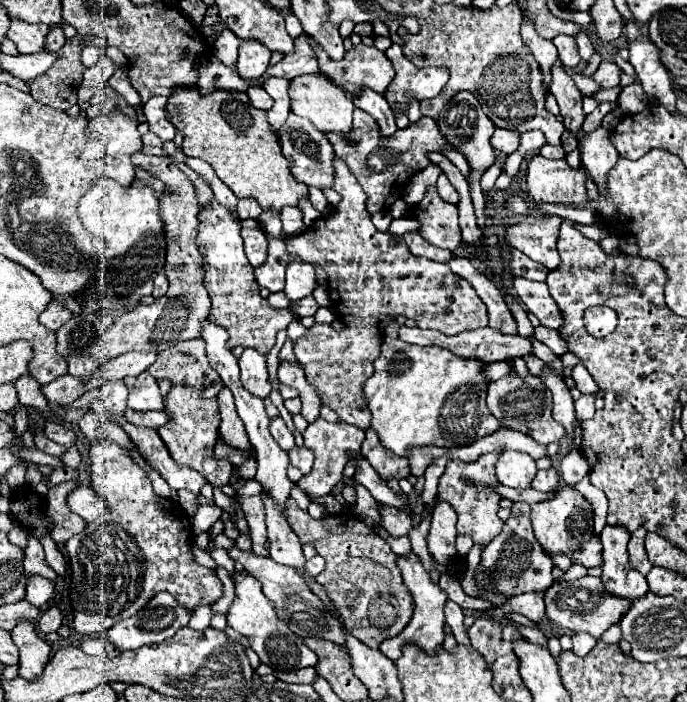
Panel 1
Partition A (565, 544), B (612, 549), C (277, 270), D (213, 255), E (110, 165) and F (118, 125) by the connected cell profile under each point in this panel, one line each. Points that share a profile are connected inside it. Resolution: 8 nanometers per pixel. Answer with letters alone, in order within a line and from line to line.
A
B
C
D
E F

